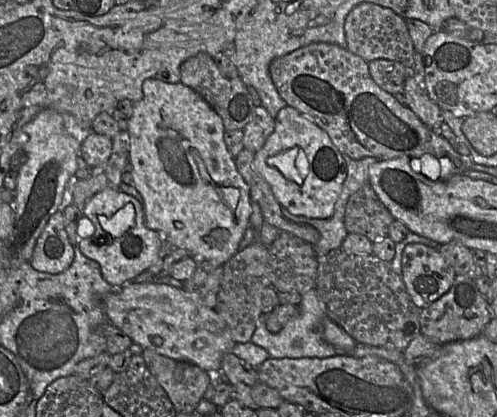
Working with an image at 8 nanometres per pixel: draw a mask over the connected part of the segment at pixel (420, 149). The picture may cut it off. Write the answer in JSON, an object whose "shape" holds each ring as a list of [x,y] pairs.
{"shape":[[[325,42],[311,43],[273,59],[269,72],[278,93],[287,105],[326,131],[342,155],[348,155],[352,159],[375,157],[379,160],[409,157],[411,168],[427,176],[430,171],[426,165],[421,165],[422,161],[427,160],[437,167],[439,176],[463,174],[466,171],[463,156],[437,130],[427,127],[408,106],[400,104],[394,95],[381,89],[370,75],[369,62],[347,48]]]}

